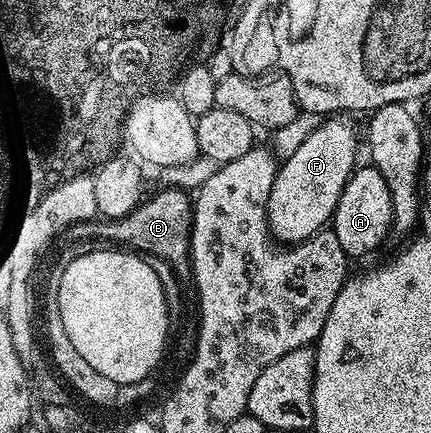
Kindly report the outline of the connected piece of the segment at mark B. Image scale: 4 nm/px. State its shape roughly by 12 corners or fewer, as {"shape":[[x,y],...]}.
{"shape":[[159,188],[123,217],[78,221],[66,241],[108,240],[193,286],[191,194]]}

